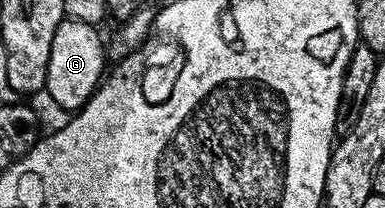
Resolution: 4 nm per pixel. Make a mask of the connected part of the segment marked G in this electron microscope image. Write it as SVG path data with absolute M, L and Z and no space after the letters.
M67 17L61 21L59 28L55 31L54 40L51 43L51 60L48 62L45 93L57 106L69 111L68 113L80 110L81 106L93 95L104 76L103 65L107 63L107 51L104 40L101 41L97 30L99 29L94 24Z

